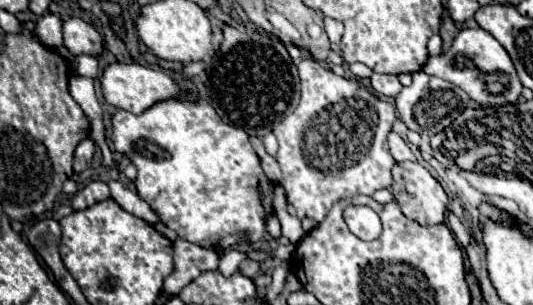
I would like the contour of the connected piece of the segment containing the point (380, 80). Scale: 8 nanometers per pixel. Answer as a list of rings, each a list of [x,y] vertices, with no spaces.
[[[372,73],[370,81],[372,81],[372,87],[374,87],[378,93],[388,95],[388,97],[396,97],[396,95],[400,93],[400,89],[402,89],[402,85],[400,85],[400,81],[398,81],[396,75]]]

